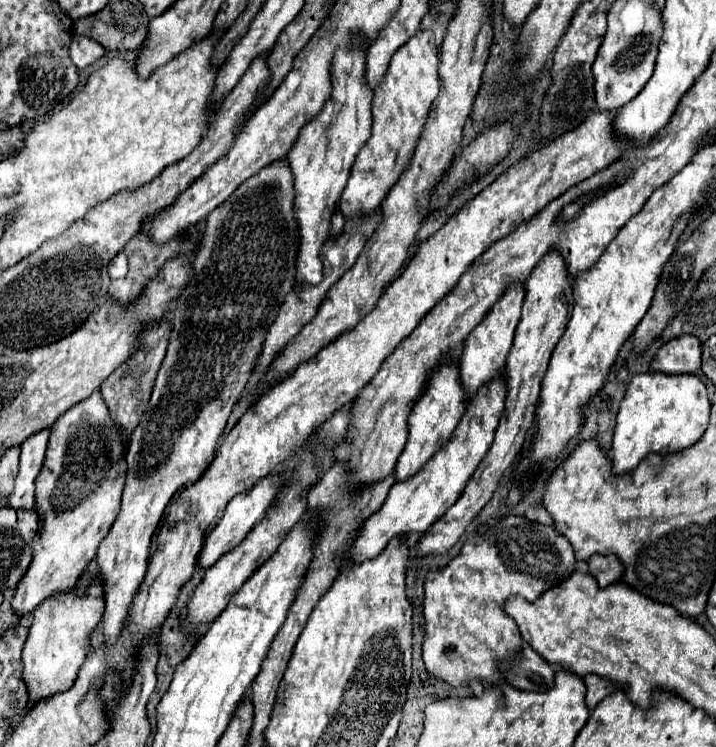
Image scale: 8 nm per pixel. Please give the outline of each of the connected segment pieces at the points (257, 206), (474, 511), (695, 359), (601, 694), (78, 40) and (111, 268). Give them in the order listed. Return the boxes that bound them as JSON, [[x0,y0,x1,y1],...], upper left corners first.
[[96,159,380,643],[414,253,572,557],[650,335,700,375],[584,675,614,711],[70,33,106,69],[108,251,128,279]]

